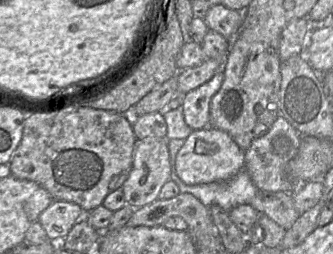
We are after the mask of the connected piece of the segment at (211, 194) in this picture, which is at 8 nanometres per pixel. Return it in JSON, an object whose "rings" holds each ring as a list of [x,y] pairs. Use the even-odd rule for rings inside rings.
{"rings":[[[170,139],[168,141],[171,166],[170,179],[177,184],[181,193],[192,194],[206,207],[218,205],[226,212],[238,205],[250,204],[252,198],[257,194],[258,188],[245,168],[228,180],[199,185],[185,184],[178,177],[175,167],[176,155],[184,143],[185,140],[183,139]]]}

